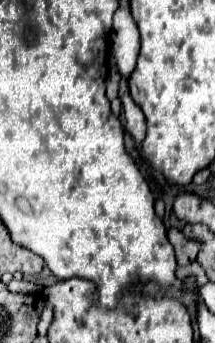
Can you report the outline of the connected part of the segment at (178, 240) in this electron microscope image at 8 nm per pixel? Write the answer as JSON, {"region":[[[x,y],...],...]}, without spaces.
{"region":[[[169,228],[169,240],[173,242],[173,248],[175,248],[175,254],[177,254],[177,264],[183,266],[183,264],[189,264],[191,260],[195,260],[197,252],[199,252],[199,242],[197,240],[189,240],[181,234],[181,230],[177,228]]]}

